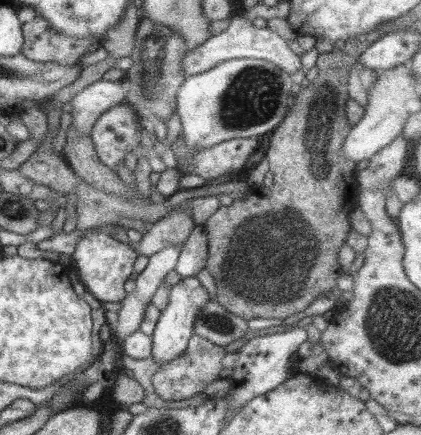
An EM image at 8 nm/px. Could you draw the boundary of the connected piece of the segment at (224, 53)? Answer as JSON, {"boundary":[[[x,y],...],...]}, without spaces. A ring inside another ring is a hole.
{"boundary":[[[249,22],[249,24],[245,24],[241,30],[237,30],[237,34],[227,34],[229,28],[231,28],[231,24],[229,24],[229,27],[223,33],[217,36],[211,36],[207,42],[203,42],[203,45],[199,44],[199,46],[189,50],[189,52],[183,56],[183,71],[185,71],[187,76],[202,74],[224,60],[232,60],[235,58],[267,60],[267,62],[279,66],[279,68],[289,75],[293,75],[303,69],[301,58],[299,58],[299,56],[291,50],[289,44],[287,44],[279,34],[273,32],[271,28],[256,28],[252,22]]]}

